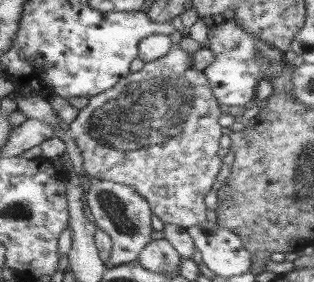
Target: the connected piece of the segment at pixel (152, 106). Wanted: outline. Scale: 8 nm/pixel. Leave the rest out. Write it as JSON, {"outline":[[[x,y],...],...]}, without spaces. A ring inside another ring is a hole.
{"outline":[[[177,44],[173,45],[171,51],[161,59],[145,63],[139,71],[131,72],[124,77],[115,87],[105,91],[100,95],[94,96],[89,101],[89,106],[80,111],[78,117],[71,123],[71,130],[75,143],[81,149],[83,157],[83,169],[88,177],[95,179],[111,180],[117,183],[124,183],[134,187],[143,197],[147,198],[147,202],[151,204],[153,213],[163,221],[163,223],[171,223],[179,225],[179,227],[189,228],[197,227],[197,224],[207,221],[206,198],[209,191],[213,189],[217,175],[223,167],[223,159],[219,157],[219,141],[225,135],[223,127],[219,125],[219,117],[224,115],[221,113],[220,101],[212,91],[212,83],[204,70],[200,70],[194,66],[195,54],[181,49]]]}

